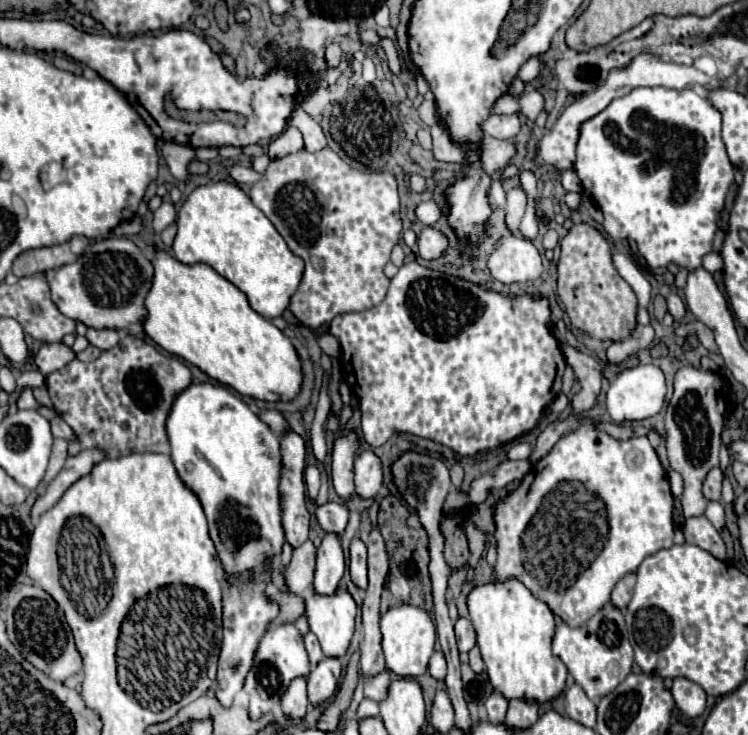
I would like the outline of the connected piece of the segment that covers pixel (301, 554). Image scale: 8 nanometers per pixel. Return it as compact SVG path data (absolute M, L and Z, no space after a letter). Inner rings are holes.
M307 540L303 542L289 562L289 568L285 572L287 586L293 594L303 594L313 584L313 570L315 570L315 558L317 558L317 546Z

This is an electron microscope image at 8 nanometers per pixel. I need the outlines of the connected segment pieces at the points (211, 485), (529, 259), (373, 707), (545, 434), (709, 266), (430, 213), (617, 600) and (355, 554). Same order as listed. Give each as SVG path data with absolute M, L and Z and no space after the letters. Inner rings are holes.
M191 382L183 392L175 396L167 418L167 436L171 444L171 460L181 480L197 494L203 504L209 532L223 568L229 574L247 570L261 572L265 568L263 560L267 556L279 556L285 542L277 490L281 476L279 438L269 430L267 424L259 420L257 414L249 410L249 406L241 398L231 394L225 386L213 382Z
M507 234L491 252L487 268L495 280L513 284L539 278L543 272L543 262L539 250L533 246L531 240Z
M365 698L361 704L359 704L359 710L357 710L357 718L365 718L365 716L379 716L379 704Z
M549 424L541 434L539 434L539 438L537 438L537 444L535 444L535 450L533 450L533 454L531 454L531 458L529 458L529 462L531 464L535 464L537 460L541 460L553 446L555 446L555 442L559 440L559 438L555 438L555 426L553 424Z
M709 252L703 258L703 268L709 272L721 271L721 256L717 252Z
M421 202L419 206L417 206L417 218L425 224L425 226L431 226L431 224L435 224L439 218L443 218L445 216L445 210L437 204L437 202Z
M625 574L613 588L613 594L611 594L611 602L619 608L619 610L625 610L625 606L629 604L629 598L633 594L633 586L635 586L635 574Z
M359 536L351 540L351 578L359 588L367 588L367 546Z

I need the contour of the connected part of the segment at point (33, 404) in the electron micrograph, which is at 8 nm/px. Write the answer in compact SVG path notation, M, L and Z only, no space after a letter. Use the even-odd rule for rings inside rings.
M23 390L23 394L21 394L19 400L17 400L17 406L19 406L19 408L39 408L41 404L39 404L39 400L33 396L31 390Z

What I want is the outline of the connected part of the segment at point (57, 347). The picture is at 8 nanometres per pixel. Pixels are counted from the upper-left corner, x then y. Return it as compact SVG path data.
M53 342L53 344L43 344L41 350L35 354L35 364L39 366L41 374L55 372L75 360L75 352L65 346L63 342Z

